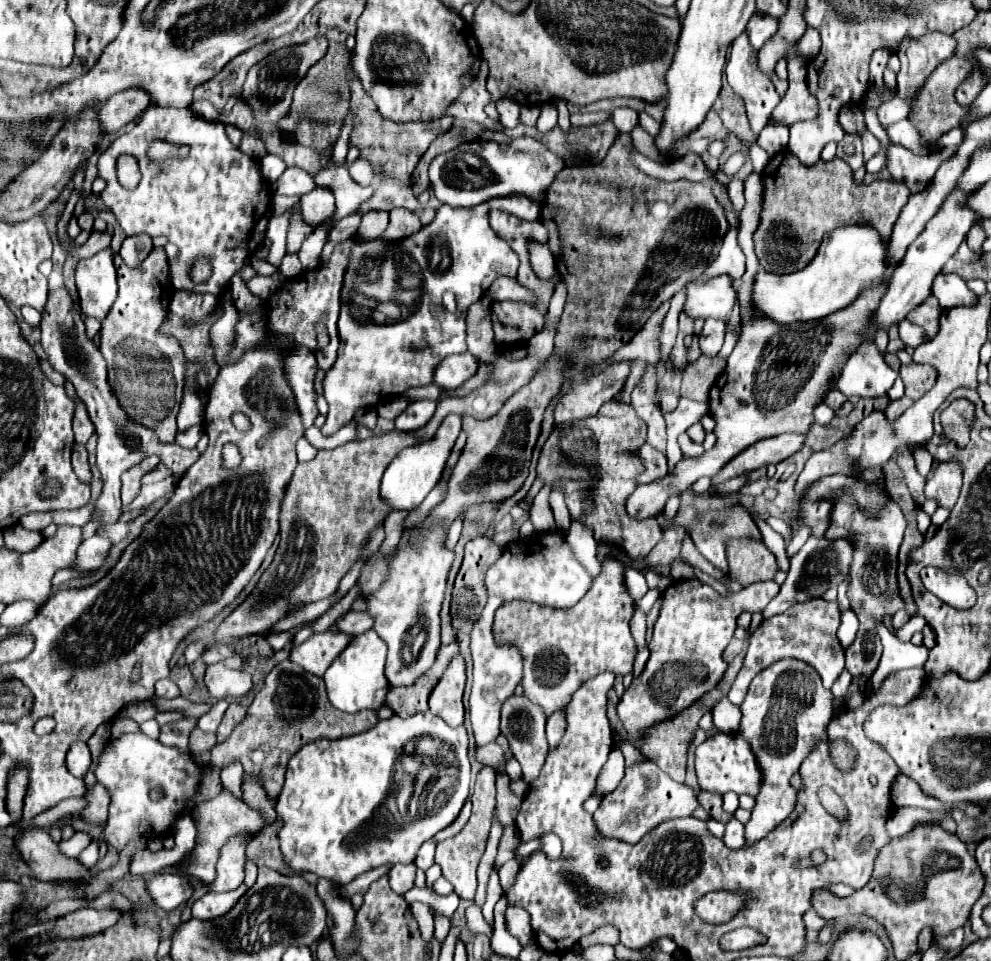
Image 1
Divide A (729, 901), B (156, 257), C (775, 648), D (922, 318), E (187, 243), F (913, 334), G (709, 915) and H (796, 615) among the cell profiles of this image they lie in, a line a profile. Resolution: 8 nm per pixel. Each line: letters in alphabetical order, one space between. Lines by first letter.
A G
B
C H
D
E
F

